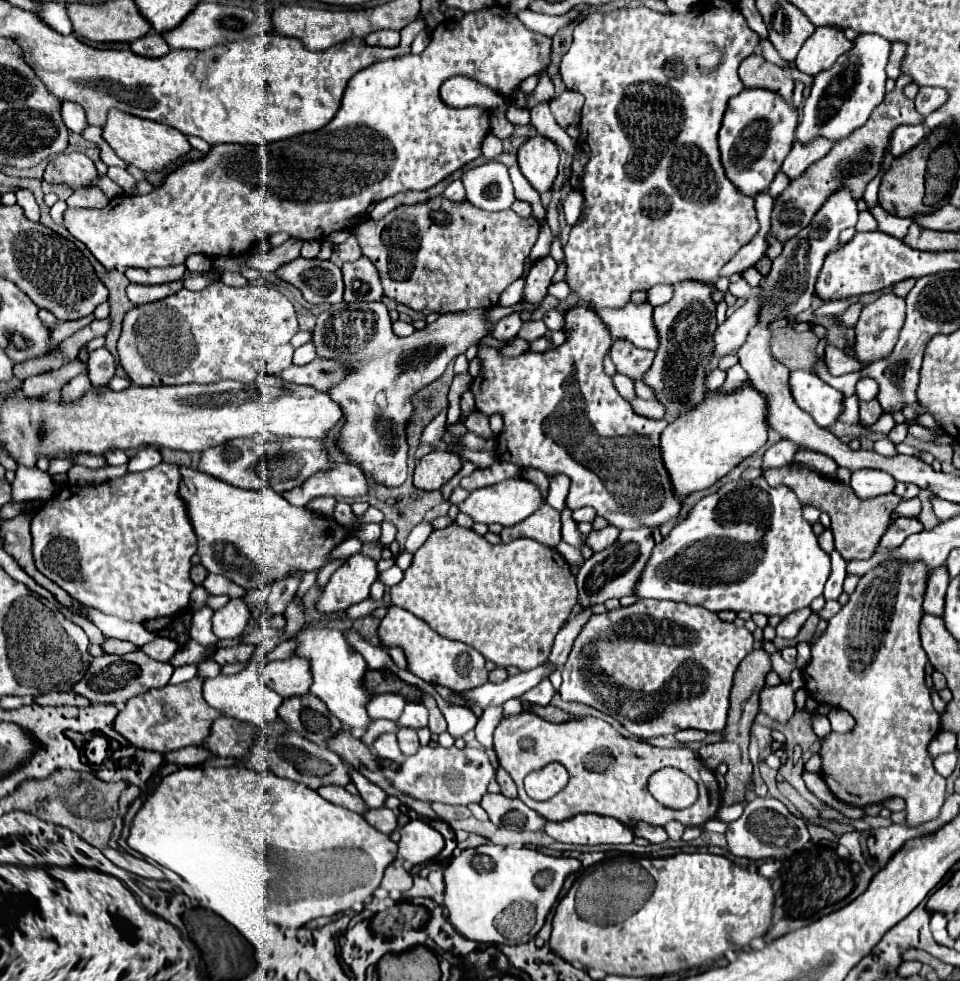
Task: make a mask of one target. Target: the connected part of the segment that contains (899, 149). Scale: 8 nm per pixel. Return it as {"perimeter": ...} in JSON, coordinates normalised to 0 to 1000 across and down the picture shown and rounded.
{"perimeter":[[[935,128],[929,137],[927,145],[927,155],[931,161],[948,155],[965,137],[963,128]]]}

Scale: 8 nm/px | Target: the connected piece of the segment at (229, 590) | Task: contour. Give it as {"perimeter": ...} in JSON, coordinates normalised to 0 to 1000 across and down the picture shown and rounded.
{"perimeter":[[[217,585],[215,591],[210,593],[210,599],[217,606],[233,606],[233,608],[240,608],[240,610],[250,610],[256,603],[254,599],[250,599],[248,595],[240,593],[238,589],[233,589],[229,585]]]}

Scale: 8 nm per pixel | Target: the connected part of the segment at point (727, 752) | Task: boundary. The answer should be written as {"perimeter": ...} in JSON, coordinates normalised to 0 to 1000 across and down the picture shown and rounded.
{"perimeter":[[[783,663],[769,679],[767,689],[765,689],[765,701],[763,701],[763,709],[760,709],[760,726],[758,726],[758,740],[754,744],[754,756],[750,758],[740,758],[740,760],[731,760],[727,765],[729,775],[742,783],[748,779],[756,779],[758,787],[756,787],[756,803],[752,805],[752,820],[760,822],[760,820],[769,820],[769,818],[777,818],[779,815],[779,805],[783,803],[783,779],[779,773],[779,756],[781,756],[781,742],[783,736],[790,728],[790,712],[792,705],[796,701],[796,691],[798,687],[804,683],[804,675],[798,663]]]}

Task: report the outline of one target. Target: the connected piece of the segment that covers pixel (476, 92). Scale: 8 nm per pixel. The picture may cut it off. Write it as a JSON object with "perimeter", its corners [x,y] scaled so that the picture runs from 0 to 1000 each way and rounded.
{"perimeter":[[[473,77],[458,90],[460,102],[471,110],[485,110],[485,108],[502,108],[510,114],[527,114],[531,108],[529,102],[515,96],[510,90],[492,84],[485,77]]]}

